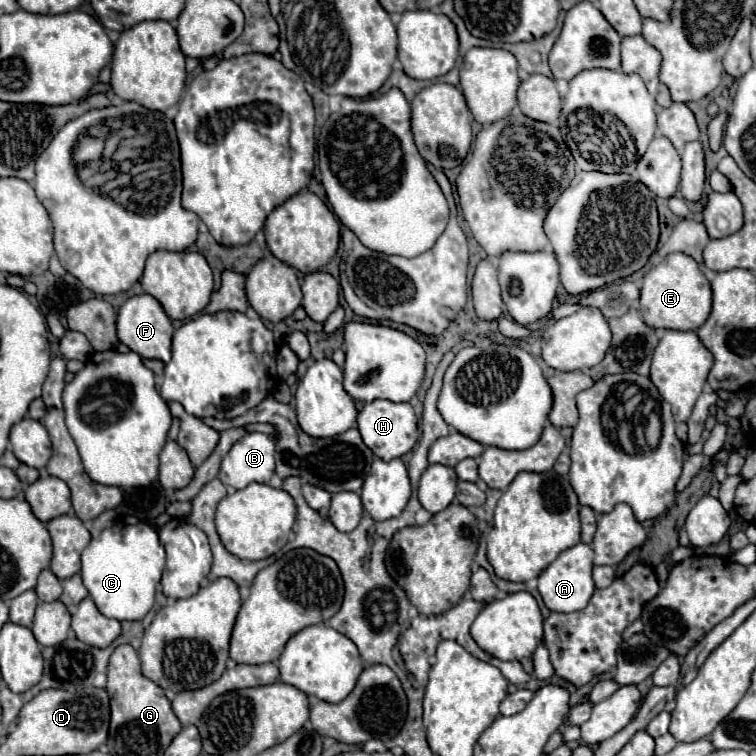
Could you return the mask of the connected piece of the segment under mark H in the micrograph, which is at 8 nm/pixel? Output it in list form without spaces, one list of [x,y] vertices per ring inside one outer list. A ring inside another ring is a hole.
[[[375,399],[371,403],[365,403],[365,407],[359,411],[357,427],[361,431],[363,443],[383,461],[403,457],[407,451],[413,449],[413,445],[419,439],[417,417],[409,403],[393,403],[387,399]]]

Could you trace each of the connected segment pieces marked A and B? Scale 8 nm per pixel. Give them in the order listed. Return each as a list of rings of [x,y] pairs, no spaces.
[[[579,543],[575,547],[565,549],[541,575],[539,575],[539,593],[545,601],[545,605],[551,611],[561,611],[561,613],[573,613],[583,609],[593,591],[595,591],[595,583],[591,577],[593,571],[593,549],[591,545]]]
[[[247,433],[225,455],[219,471],[221,483],[243,489],[249,483],[269,483],[275,473],[275,437]]]

